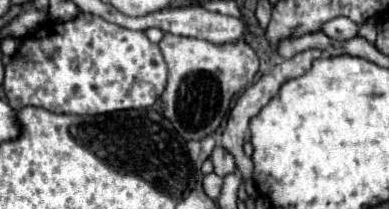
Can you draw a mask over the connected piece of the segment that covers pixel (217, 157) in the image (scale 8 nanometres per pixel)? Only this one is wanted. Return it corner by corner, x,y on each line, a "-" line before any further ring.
215,146
213,148
211,162
215,166
215,174
217,176
227,176
229,172
235,170
235,160
233,160
233,156
223,146

